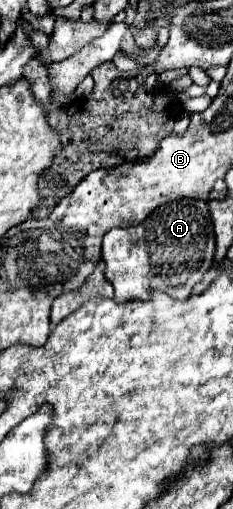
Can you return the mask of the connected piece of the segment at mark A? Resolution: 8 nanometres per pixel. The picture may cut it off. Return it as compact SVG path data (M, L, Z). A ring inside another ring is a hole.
M194 199L172 201L158 207L136 227L110 229L104 235L102 259L106 263L104 275L112 283L118 303L148 301L148 289L162 291L172 299L186 299L214 261L214 231L208 203Z

